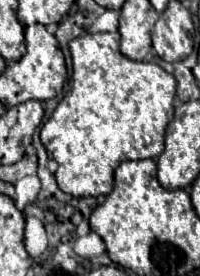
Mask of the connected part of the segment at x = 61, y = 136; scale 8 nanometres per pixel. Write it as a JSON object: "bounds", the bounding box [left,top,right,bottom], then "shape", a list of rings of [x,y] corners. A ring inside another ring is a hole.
{"bounds":[41,32,177,196],"shape":[[[105,32],[105,34],[85,34],[79,36],[75,40],[69,42],[69,50],[71,50],[71,58],[73,58],[73,76],[71,76],[71,90],[69,94],[59,102],[59,106],[55,108],[53,116],[43,124],[41,128],[41,142],[47,148],[47,152],[55,158],[55,162],[59,164],[55,178],[57,184],[63,192],[71,194],[71,196],[107,196],[113,190],[113,172],[115,168],[125,162],[125,160],[141,160],[141,158],[157,158],[163,152],[163,136],[165,136],[165,128],[167,124],[173,120],[173,100],[175,100],[175,88],[177,88],[177,80],[173,80],[173,74],[165,72],[159,64],[155,62],[135,62],[129,60],[127,56],[123,56],[119,52],[119,32]]]}

